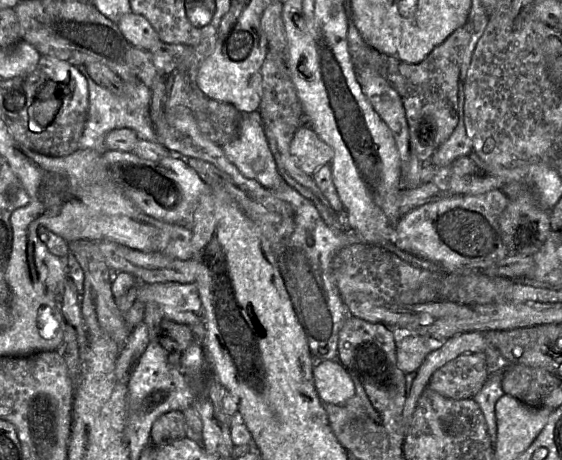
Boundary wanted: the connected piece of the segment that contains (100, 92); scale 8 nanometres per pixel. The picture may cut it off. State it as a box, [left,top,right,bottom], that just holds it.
[78,76,157,151]

